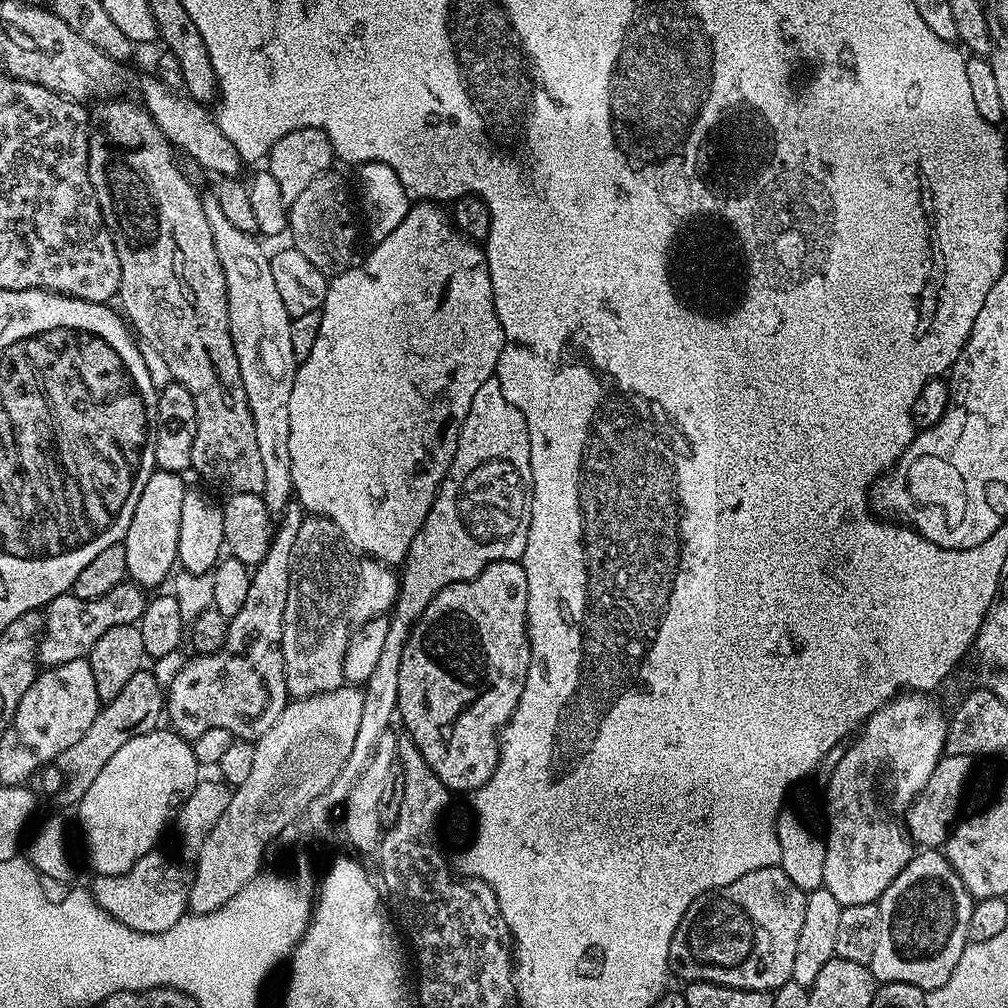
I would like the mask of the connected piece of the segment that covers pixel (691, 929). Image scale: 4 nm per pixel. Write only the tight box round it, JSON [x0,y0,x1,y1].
[668,866,806,993]

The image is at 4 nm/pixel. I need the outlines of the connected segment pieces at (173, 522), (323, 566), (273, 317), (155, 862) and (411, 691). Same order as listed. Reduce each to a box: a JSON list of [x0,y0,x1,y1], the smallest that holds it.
[[122,472,186,590],[282,515,398,697],[202,191,298,514],[90,850,189,934],[398,560,532,793]]

